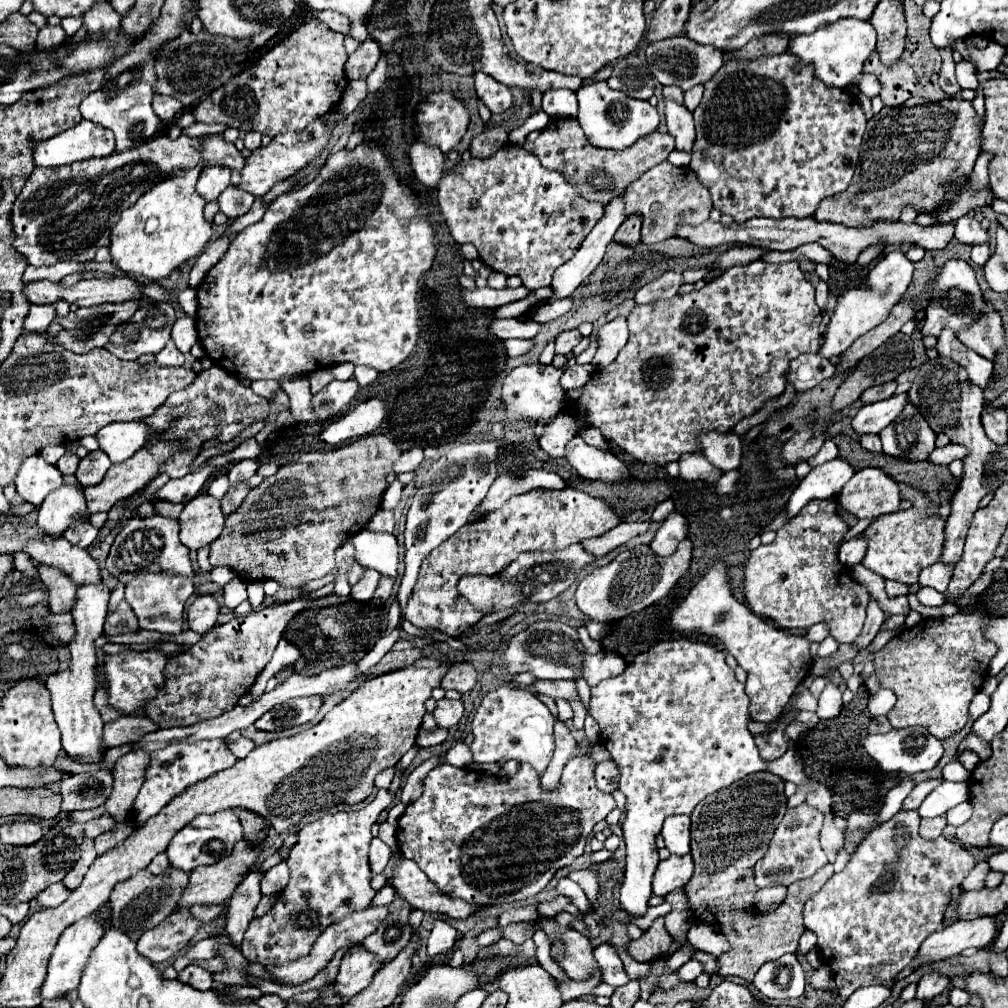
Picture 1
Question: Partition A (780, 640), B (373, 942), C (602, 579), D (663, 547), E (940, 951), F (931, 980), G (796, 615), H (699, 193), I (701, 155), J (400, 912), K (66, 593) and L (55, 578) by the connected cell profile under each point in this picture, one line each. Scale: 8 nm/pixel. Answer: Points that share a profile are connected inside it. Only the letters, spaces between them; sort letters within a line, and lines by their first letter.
A
B J
C
D
E
F
G
H
I
K L

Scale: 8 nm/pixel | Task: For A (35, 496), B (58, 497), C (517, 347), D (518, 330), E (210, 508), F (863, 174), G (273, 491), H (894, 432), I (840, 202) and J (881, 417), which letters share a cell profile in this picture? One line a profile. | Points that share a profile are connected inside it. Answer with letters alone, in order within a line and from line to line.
A
B
C
D
E
F I
G
H
J

